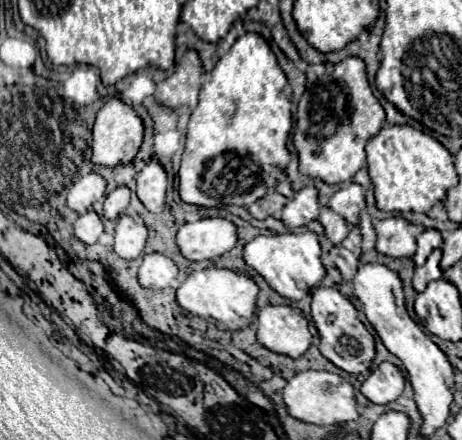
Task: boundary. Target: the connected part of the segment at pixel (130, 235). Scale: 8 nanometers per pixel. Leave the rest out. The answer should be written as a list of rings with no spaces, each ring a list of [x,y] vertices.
[[[122,215],[116,223],[114,251],[122,259],[138,259],[146,245],[148,229],[144,223],[136,223],[132,217]]]

